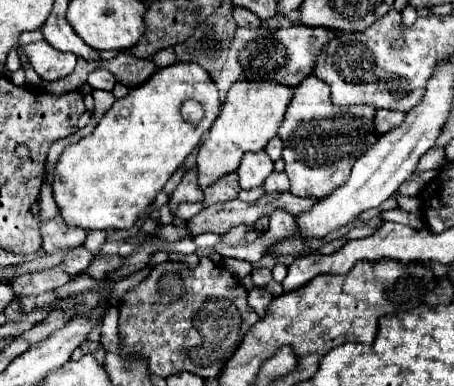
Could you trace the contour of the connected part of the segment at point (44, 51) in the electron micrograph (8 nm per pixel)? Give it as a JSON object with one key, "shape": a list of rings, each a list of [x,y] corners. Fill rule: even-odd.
{"shape":[[[46,40],[34,42],[24,46],[24,52],[28,54],[32,68],[42,80],[60,80],[72,74],[76,66],[76,54],[72,52],[60,52],[52,48]]]}

